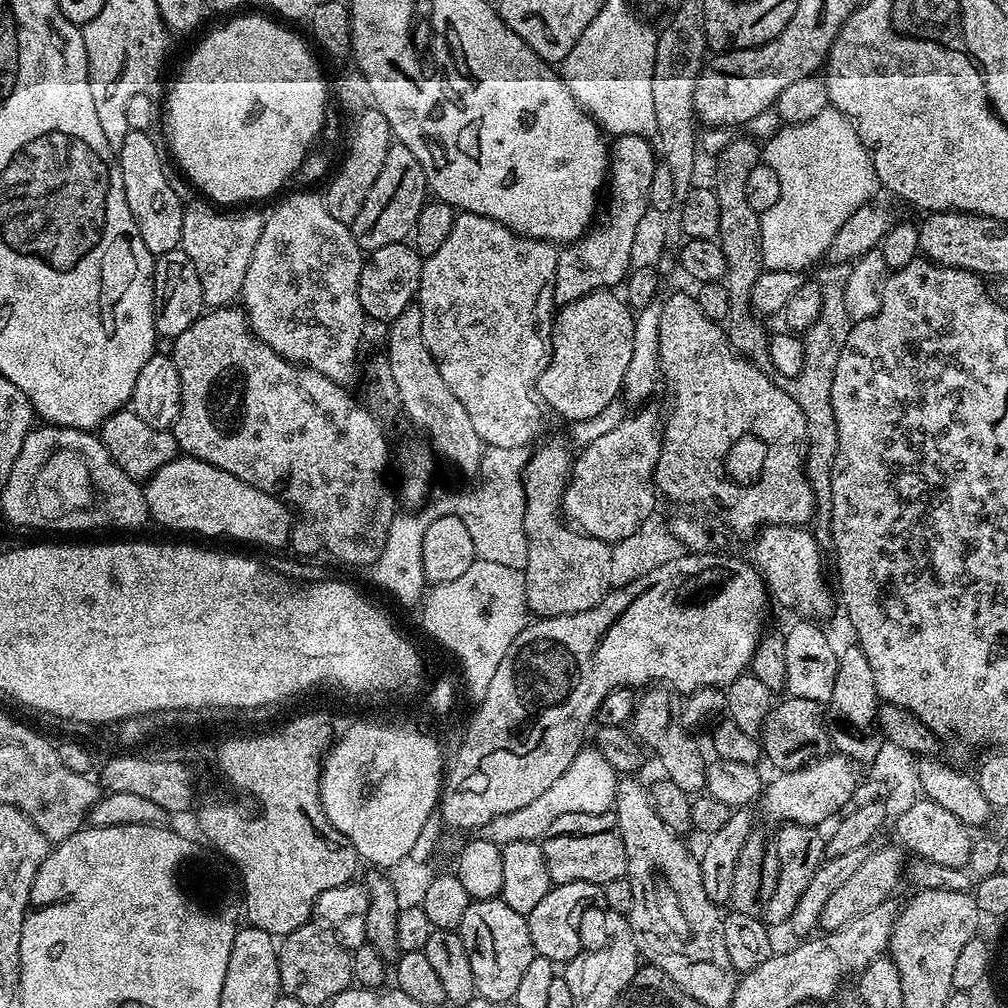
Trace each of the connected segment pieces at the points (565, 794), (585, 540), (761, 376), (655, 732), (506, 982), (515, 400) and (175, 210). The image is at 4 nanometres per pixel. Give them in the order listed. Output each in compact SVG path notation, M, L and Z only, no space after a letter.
M595 746L581 747L578 755L570 762L570 766L566 766L562 778L558 778L558 782L554 782L550 790L538 794L538 798L534 798L528 806L522 806L510 814L502 814L485 824L482 829L483 839L493 840L501 846L510 843L511 840L539 841L550 826L550 822L562 818L562 814L611 812L616 802L617 783L617 770L610 766L610 762L606 762L606 758L602 758L600 749Z
M546 444L531 453L523 472L524 530L529 544L523 568L525 598L527 607L531 611L533 608L535 615L540 618L567 616L569 612L592 608L610 588L612 550L609 541L587 536L585 532L569 526L560 513L563 487L573 459L573 453L568 453L566 445Z
M676 292L668 301L663 301L661 326L658 330L658 350L660 351L660 374L662 384L672 391L672 409L666 412L666 419L662 424L662 439L660 442L660 457L656 463L654 473L654 488L661 497L673 500L676 504L708 503L710 507L717 508L720 516L736 532L748 536L759 533L765 526L774 524L787 524L789 526L804 526L809 522L812 511L816 508L817 493L798 492L796 498L796 472L792 464L782 464L786 484L784 482L726 482L720 480L720 460L724 450L736 434L740 436L742 430L756 430L756 426L764 426L770 420L770 412L786 410L774 414L774 420L790 420L802 418L802 410L787 387L779 388L777 381L771 375L767 376L756 364L751 364L744 356L735 356L732 353L732 344L723 332L717 321L706 318L702 310L698 310L695 295Z
M652 686L647 690L641 691L636 698L636 708L632 711L630 728L634 733L635 739L645 749L648 747L656 751L656 756L660 759L661 766L664 767L666 780L673 783L674 786L680 787L687 794L696 794L705 787L706 759L704 760L703 754L696 749L695 742L687 736L686 733L688 732L679 723L668 724L672 720L671 698L673 699L660 686Z
M499 898L472 900L466 914L462 914L458 931L462 946L466 946L466 954L470 957L470 970L474 970L476 996L490 1002L515 1001L518 982L526 966L530 966L537 955L530 942L527 916L518 914L518 910L510 910L510 906Z
M460 212L454 222L454 227L450 229L446 242L442 242L441 248L434 250L434 254L430 254L420 265L418 303L422 310L422 338L426 338L426 346L438 366L438 371L442 374L446 386L450 386L450 394L454 394L454 398L462 404L462 410L466 410L466 414L470 416L470 423L474 425L474 430L478 430L478 438L487 446L500 446L506 449L529 447L532 444L531 440L536 436L536 431L540 428L542 408L534 395L534 389L536 379L540 377L542 370L548 364L550 355L550 333L554 316L552 295L556 285L557 255L557 249L551 243L521 236L510 231L498 221L485 216L479 216L473 212Z
M129 130L126 138L122 138L122 146L118 150L118 167L122 186L126 190L126 206L130 206L130 214L138 226L142 242L146 242L146 250L150 250L155 258L180 247L185 201L180 200L176 193L152 138L147 132Z

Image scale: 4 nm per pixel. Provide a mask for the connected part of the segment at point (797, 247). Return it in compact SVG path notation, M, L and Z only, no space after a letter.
M829 106L818 118L781 127L762 148L763 163L778 174L782 194L770 210L760 213L760 259L767 271L792 271L803 273L816 259L823 257L839 228L850 218L856 208L873 199L878 192L876 171L868 157L868 151L858 138L856 125L847 116Z

